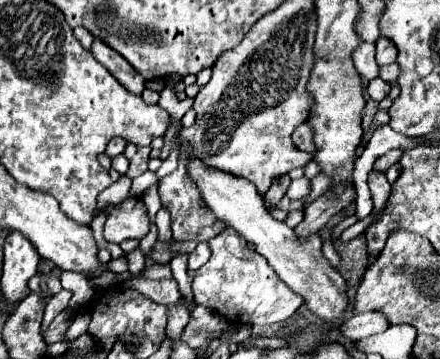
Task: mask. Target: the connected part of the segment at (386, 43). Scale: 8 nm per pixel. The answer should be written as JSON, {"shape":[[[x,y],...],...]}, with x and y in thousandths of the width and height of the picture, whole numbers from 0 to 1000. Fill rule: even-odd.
{"shape":[[[866,100],[857,117],[857,178],[875,184],[875,178],[893,178],[893,173],[902,173],[902,134],[889,111]]]}

